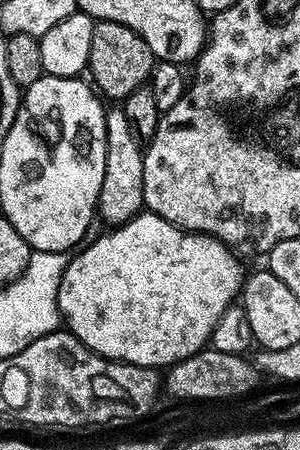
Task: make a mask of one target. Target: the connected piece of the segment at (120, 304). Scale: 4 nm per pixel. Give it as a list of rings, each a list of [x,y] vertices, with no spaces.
[[[148,210],[142,211],[141,215],[136,216],[133,220],[128,220],[126,224],[114,227],[106,232],[109,233],[106,236],[99,237],[94,244],[86,243],[76,253],[78,256],[66,266],[65,273],[63,273],[64,268],[60,273],[57,286],[57,311],[64,327],[77,336],[79,342],[86,344],[96,356],[105,356],[109,360],[120,360],[122,364],[134,364],[144,368],[161,370],[166,366],[178,364],[180,360],[185,360],[188,356],[194,356],[196,352],[202,351],[210,343],[215,330],[215,322],[219,322],[219,318],[223,318],[223,310],[231,307],[243,288],[241,264],[237,261],[240,259],[235,255],[233,249],[222,244],[215,236],[186,232],[184,228],[176,228],[174,224],[167,223],[166,220]]]

